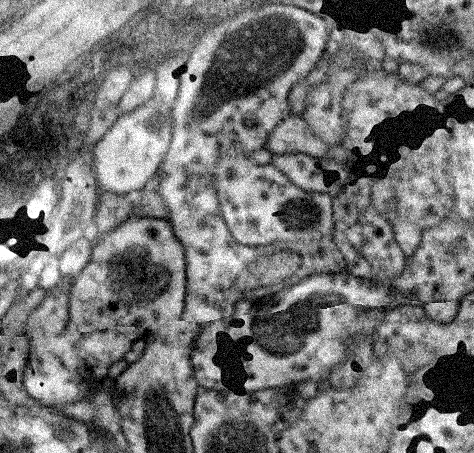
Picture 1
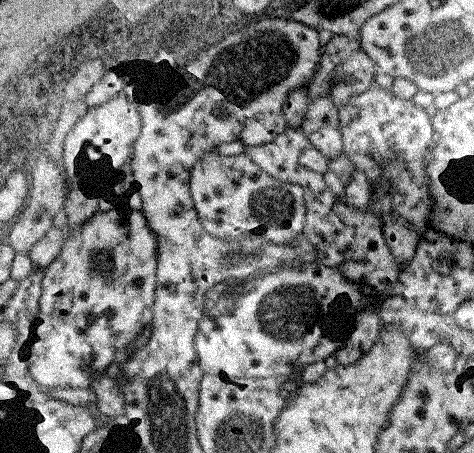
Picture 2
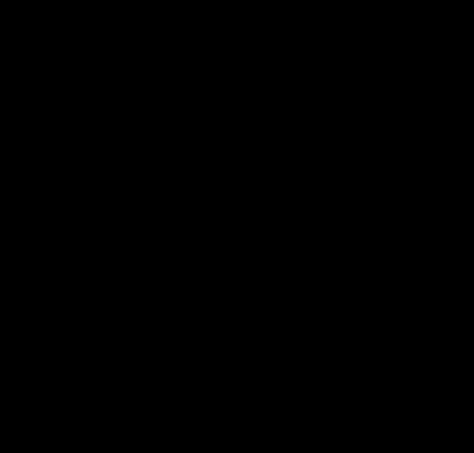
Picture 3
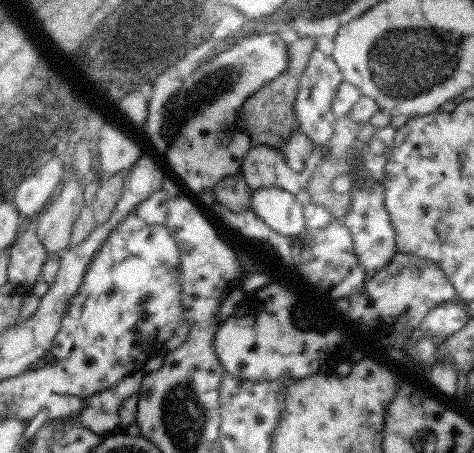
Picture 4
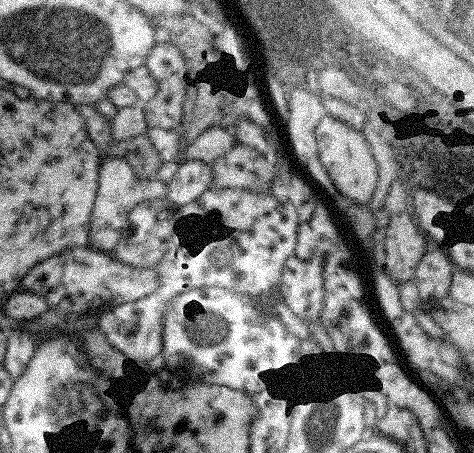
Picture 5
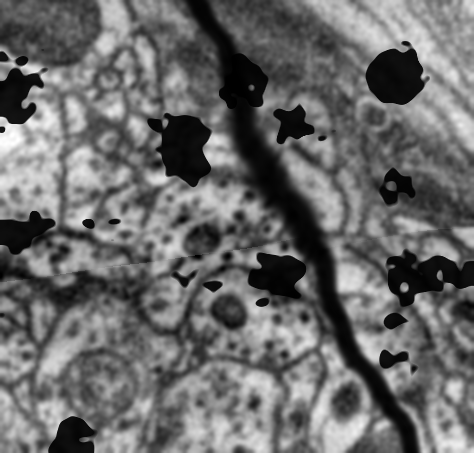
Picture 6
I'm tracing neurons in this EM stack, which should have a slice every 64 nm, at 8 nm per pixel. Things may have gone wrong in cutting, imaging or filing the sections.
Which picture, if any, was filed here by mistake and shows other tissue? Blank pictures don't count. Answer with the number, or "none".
none

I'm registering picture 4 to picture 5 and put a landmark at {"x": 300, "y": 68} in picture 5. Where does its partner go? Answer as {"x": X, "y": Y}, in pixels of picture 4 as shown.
{"x": 131, "y": 84}

